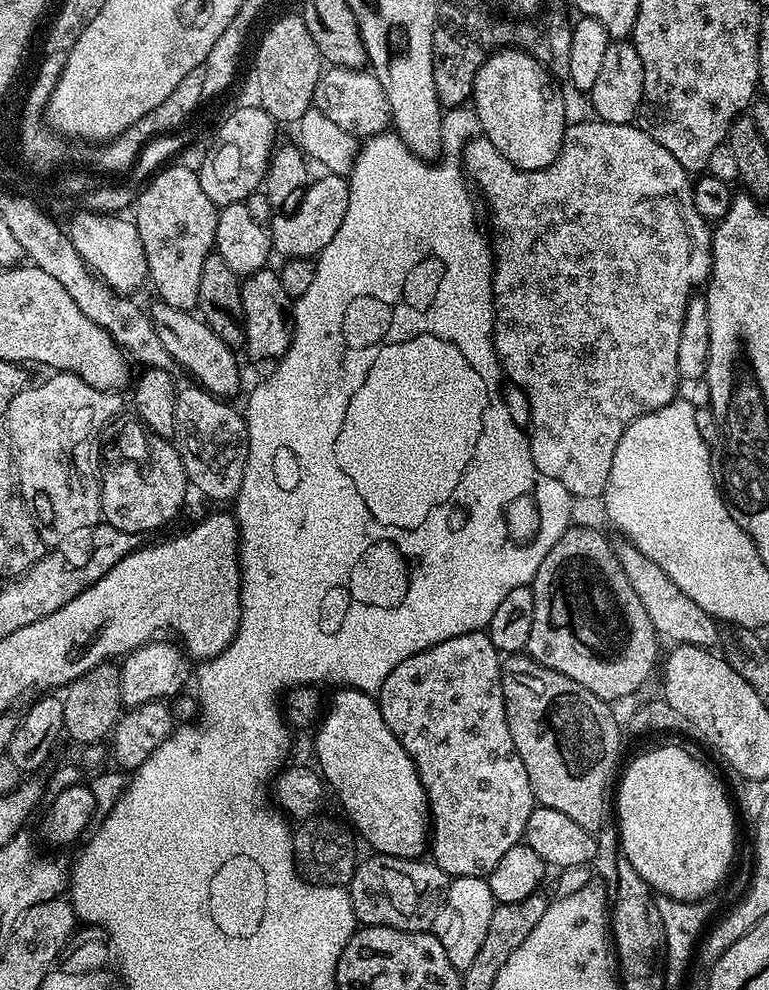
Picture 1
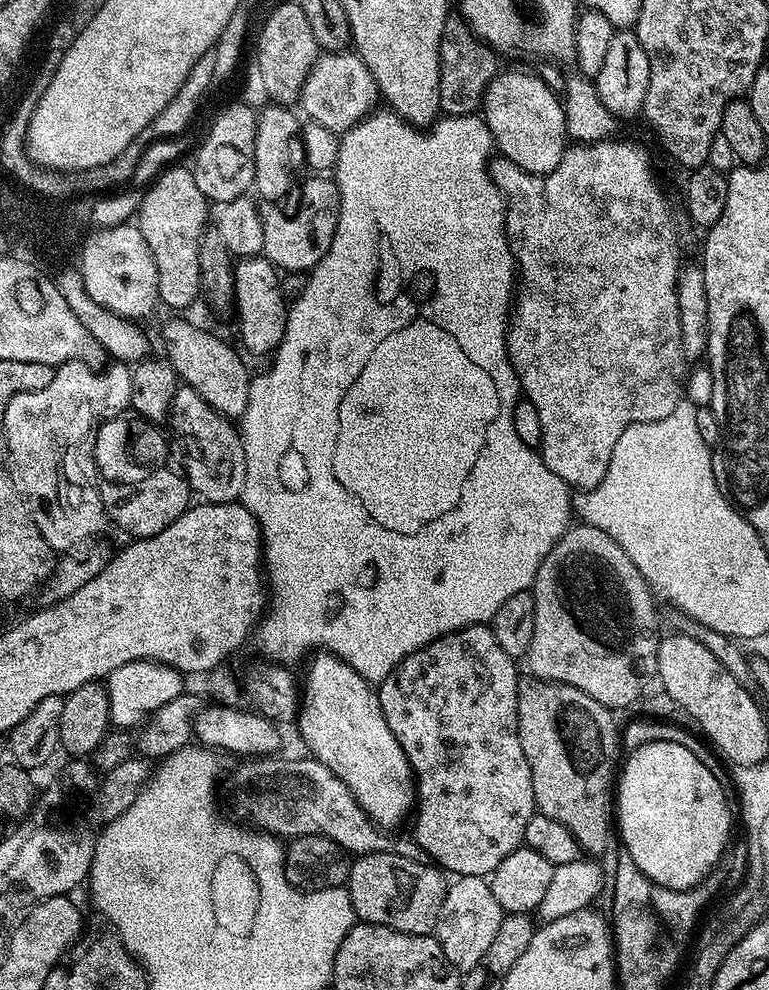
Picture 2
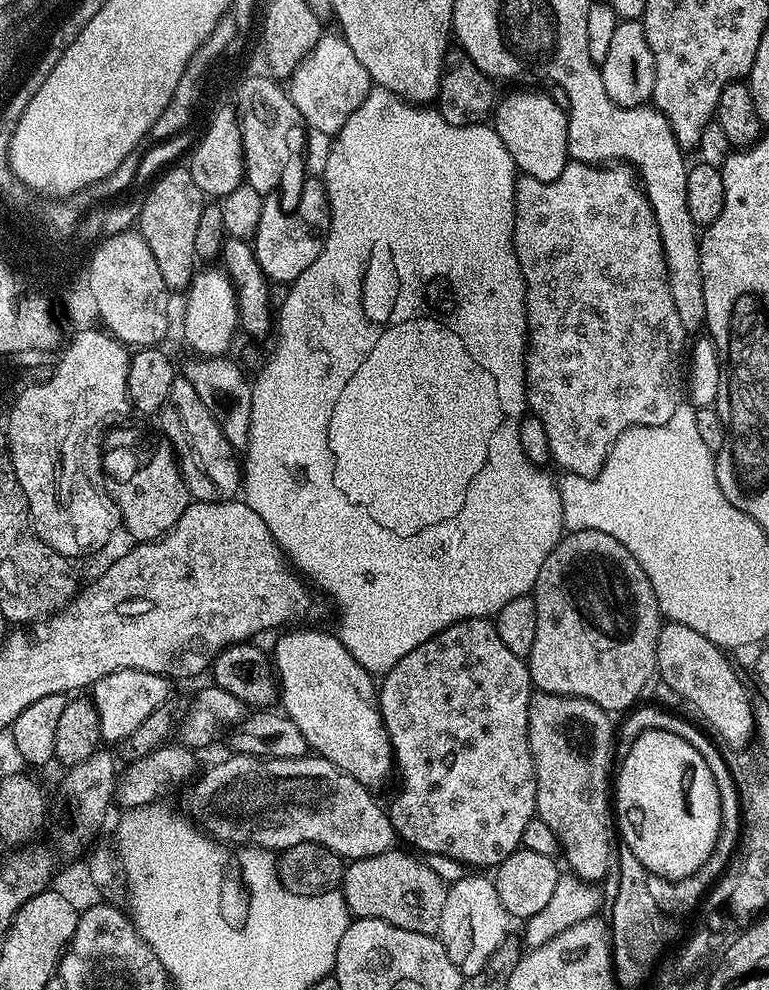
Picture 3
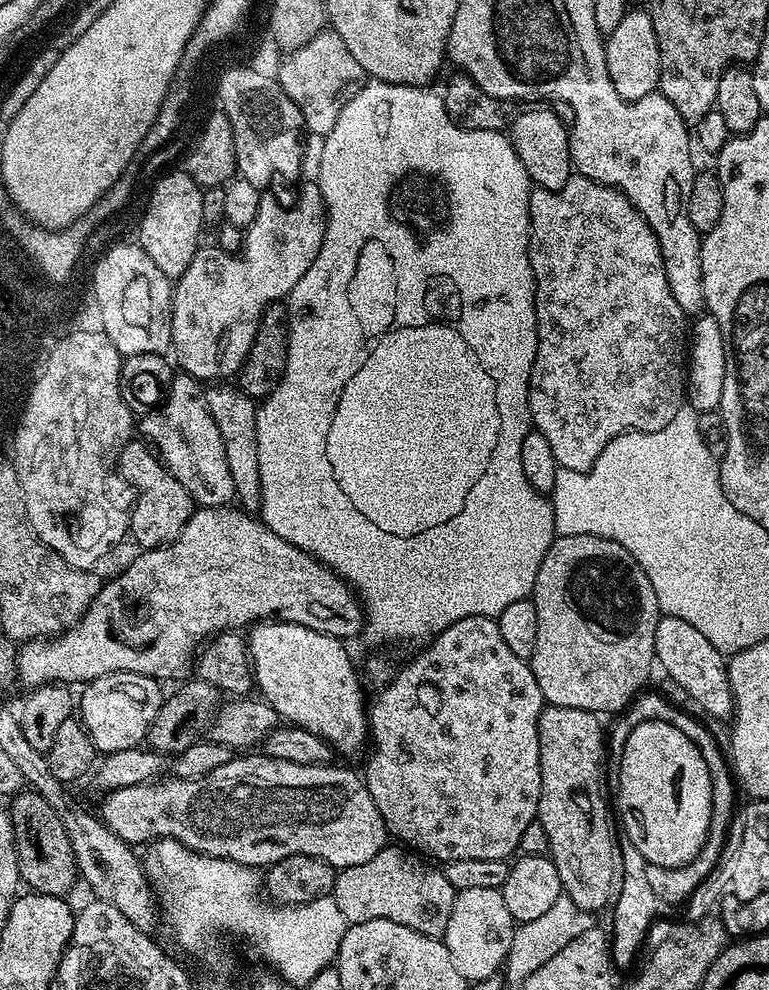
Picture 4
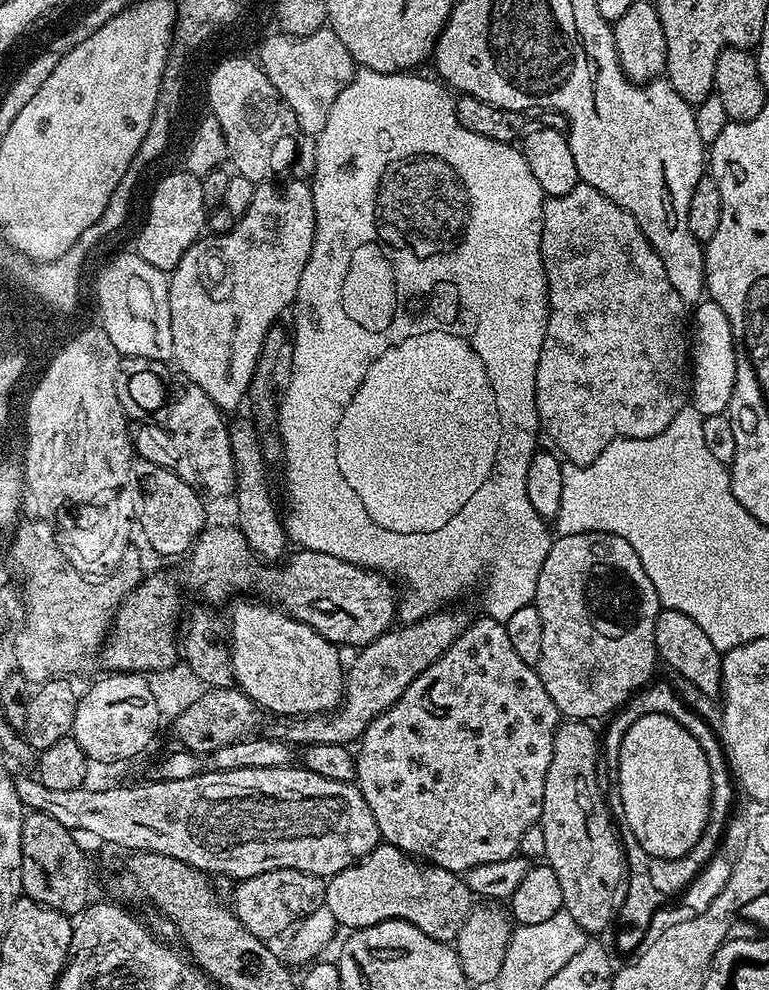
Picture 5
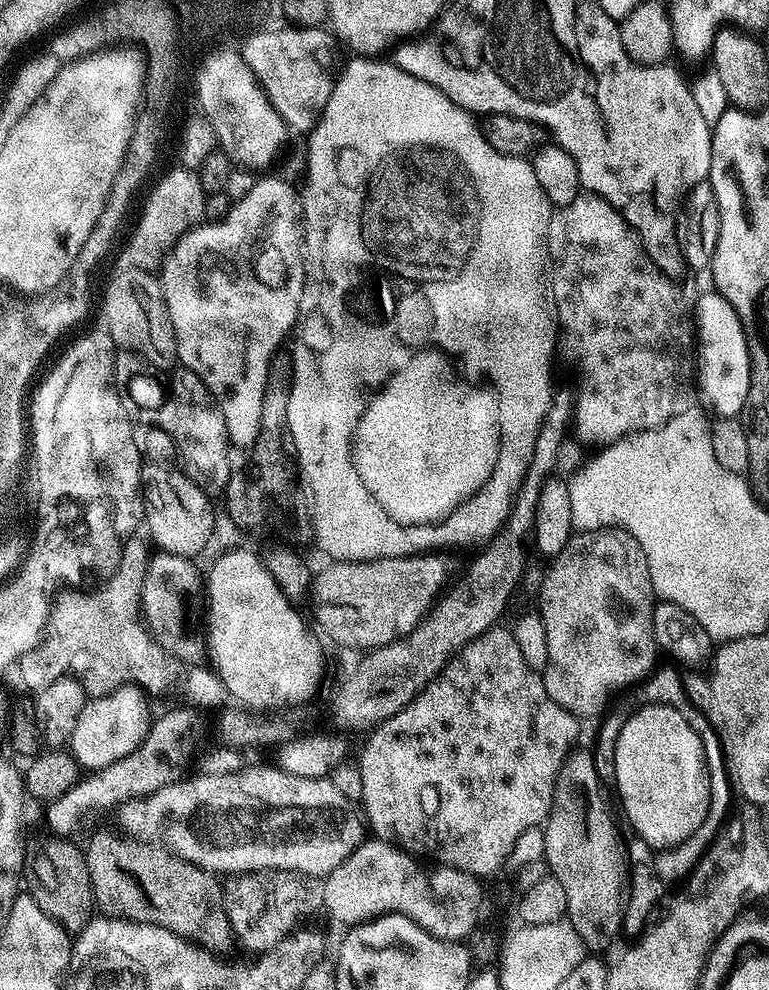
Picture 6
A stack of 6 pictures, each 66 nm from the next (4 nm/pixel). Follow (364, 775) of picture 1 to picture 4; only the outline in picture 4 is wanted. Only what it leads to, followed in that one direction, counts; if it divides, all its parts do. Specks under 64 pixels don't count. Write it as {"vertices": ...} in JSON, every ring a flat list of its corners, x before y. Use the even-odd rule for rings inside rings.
{"vertices":[[261,622,248,634,246,648,250,653,255,687,258,692,260,688,259,695,272,705,281,721,310,730,310,734,318,734,318,738,328,741,337,753,345,752,348,756,355,752,363,753,370,736,370,712,366,704,364,708,364,688,360,685,360,676,356,673,347,650,344,649,345,641,322,634,318,630,310,630,306,626,279,622]]}

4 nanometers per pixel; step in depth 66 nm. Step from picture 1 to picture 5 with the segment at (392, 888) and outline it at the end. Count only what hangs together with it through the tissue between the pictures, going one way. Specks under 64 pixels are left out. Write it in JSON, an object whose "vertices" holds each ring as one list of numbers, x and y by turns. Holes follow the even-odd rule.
{"vertices":[[383,842,356,864,331,877,324,890,324,907,330,910,330,914,334,914,341,929,355,930,369,928,387,920,404,920,422,930,422,934,445,942,455,941,473,905,474,895,467,888,463,875,440,868,436,864,421,862,417,857,395,848,393,844]]}

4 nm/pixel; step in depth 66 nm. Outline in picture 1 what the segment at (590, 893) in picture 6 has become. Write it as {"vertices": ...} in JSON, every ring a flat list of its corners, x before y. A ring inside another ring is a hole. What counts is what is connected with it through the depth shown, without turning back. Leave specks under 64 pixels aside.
{"vertices":[[527,654,505,655,500,666,500,677,510,738,514,738,514,750,518,750,522,766,526,766,526,778,530,778,533,801,542,808,562,810,562,814,574,818,574,822,578,822,578,826,587,832,599,833,608,812,610,816,613,811,614,785,621,767,622,724,618,716,616,718,612,713,613,705,598,698,598,694,590,694,586,686,578,686,574,678,566,678,566,674,558,674,558,670,542,666]]}

